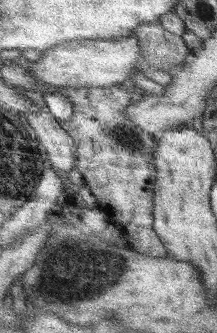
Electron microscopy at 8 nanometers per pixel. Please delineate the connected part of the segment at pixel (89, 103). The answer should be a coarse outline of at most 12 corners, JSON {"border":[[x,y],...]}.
{"border":[[121,85],[69,87],[58,124],[107,221],[165,258],[154,230],[156,141]]}

